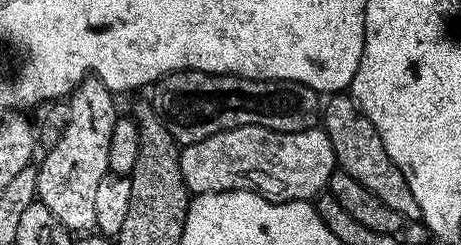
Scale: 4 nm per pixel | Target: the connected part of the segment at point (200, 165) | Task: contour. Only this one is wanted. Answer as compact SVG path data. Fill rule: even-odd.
M258 124L251 126L239 126L231 130L223 130L219 134L211 134L211 138L203 138L203 142L198 144L186 144L181 148L181 157L179 158L179 166L183 172L183 182L189 187L190 193L202 196L203 194L211 194L212 192L234 192L235 190L243 190L244 192L254 192L263 198L272 200L275 204L283 202L291 202L292 200L308 200L322 195L328 189L329 179L333 172L338 171L337 159L335 158L335 150L331 150L331 138L327 138L324 127L308 128L302 132L276 132L270 128L264 128Z

